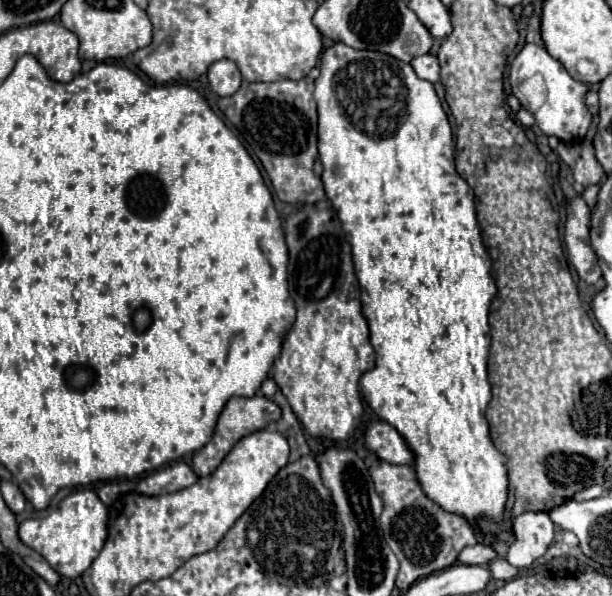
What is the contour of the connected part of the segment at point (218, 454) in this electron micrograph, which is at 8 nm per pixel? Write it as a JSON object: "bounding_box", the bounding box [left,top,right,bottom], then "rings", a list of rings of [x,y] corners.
{"bounding_box":[192,396,280,476],"rings":[[[234,396],[234,398],[230,398],[228,404],[224,406],[220,418],[218,418],[218,424],[216,424],[212,440],[202,450],[198,450],[194,454],[194,458],[192,458],[192,470],[194,470],[194,474],[196,476],[210,476],[220,466],[220,462],[224,460],[224,456],[232,450],[232,446],[240,438],[244,438],[244,436],[248,436],[248,434],[252,434],[256,430],[266,428],[268,422],[278,420],[278,418],[280,418],[280,408],[272,400],[268,400],[264,396],[252,396],[252,398],[238,398],[238,396]]]}

